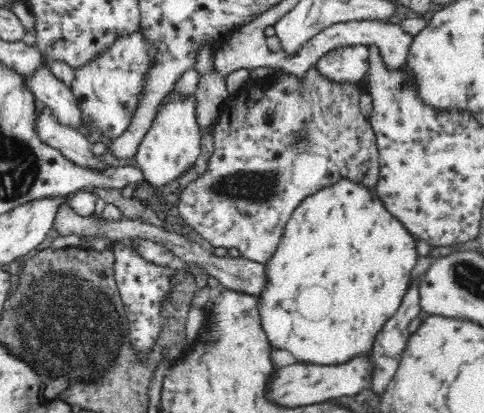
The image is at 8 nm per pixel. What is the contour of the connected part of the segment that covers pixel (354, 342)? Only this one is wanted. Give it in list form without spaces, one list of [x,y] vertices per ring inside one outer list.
[[[340,178],[338,182],[334,182],[326,188],[321,188],[298,204],[292,212],[290,220],[286,223],[282,241],[278,244],[277,251],[273,255],[268,262],[263,264],[264,276],[267,281],[264,292],[258,297],[258,314],[261,327],[273,348],[288,350],[288,352],[294,354],[296,360],[318,365],[345,364],[352,358],[356,358],[356,356],[360,356],[360,354],[364,354],[364,352],[368,352],[373,348],[376,335],[402,304],[402,299],[409,288],[410,272],[416,266],[419,258],[416,238],[399,219],[386,210],[383,201],[378,198],[377,192],[347,178]]]

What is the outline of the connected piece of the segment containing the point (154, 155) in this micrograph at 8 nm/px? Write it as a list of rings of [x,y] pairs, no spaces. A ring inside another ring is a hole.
[[[169,93],[158,106],[156,118],[150,130],[144,134],[135,161],[142,171],[143,178],[155,189],[168,186],[176,178],[180,178],[201,153],[202,134],[196,118],[195,94],[190,96],[173,96]]]

